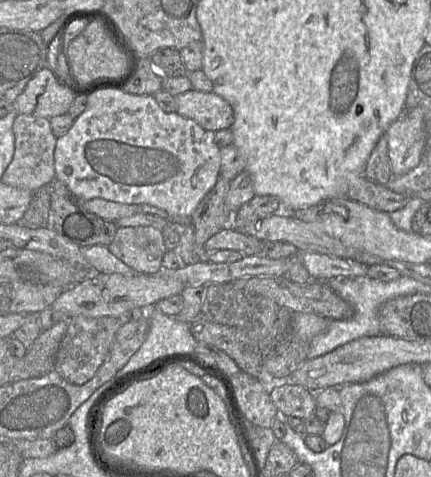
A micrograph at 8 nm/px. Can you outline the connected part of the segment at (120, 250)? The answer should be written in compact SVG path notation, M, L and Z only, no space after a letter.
M152 226L118 227L114 240L108 245L110 252L137 273L155 274L163 267L167 252L163 234Z

